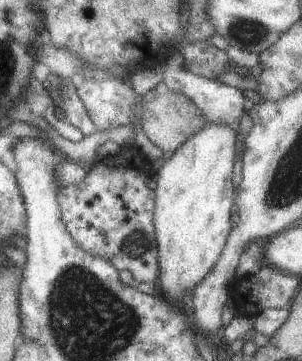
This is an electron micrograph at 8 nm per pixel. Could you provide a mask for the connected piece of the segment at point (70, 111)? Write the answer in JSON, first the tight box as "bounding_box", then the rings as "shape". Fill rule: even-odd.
{"bounding_box":[57,78,96,137],"shape":[[[57,78],[57,80],[59,80],[61,104],[63,104],[61,112],[65,116],[65,122],[69,122],[73,128],[77,128],[83,134],[83,137],[93,134],[96,128],[75,92],[76,83],[68,78]]]}

